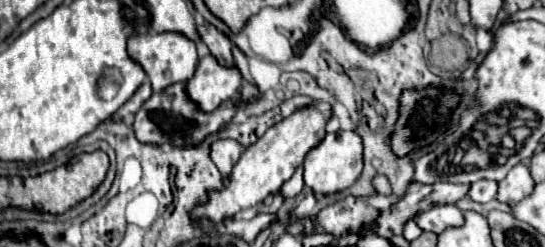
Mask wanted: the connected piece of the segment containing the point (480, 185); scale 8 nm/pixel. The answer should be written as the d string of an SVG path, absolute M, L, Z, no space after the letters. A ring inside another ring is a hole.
M481 179L469 185L469 193L467 197L471 197L477 203L489 203L491 199L495 199L497 195L497 183L489 181L489 179Z

